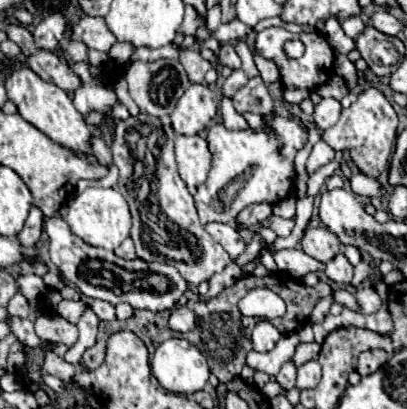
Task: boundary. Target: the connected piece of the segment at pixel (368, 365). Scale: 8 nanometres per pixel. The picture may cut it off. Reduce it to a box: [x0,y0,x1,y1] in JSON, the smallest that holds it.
[356,350,388,376]

